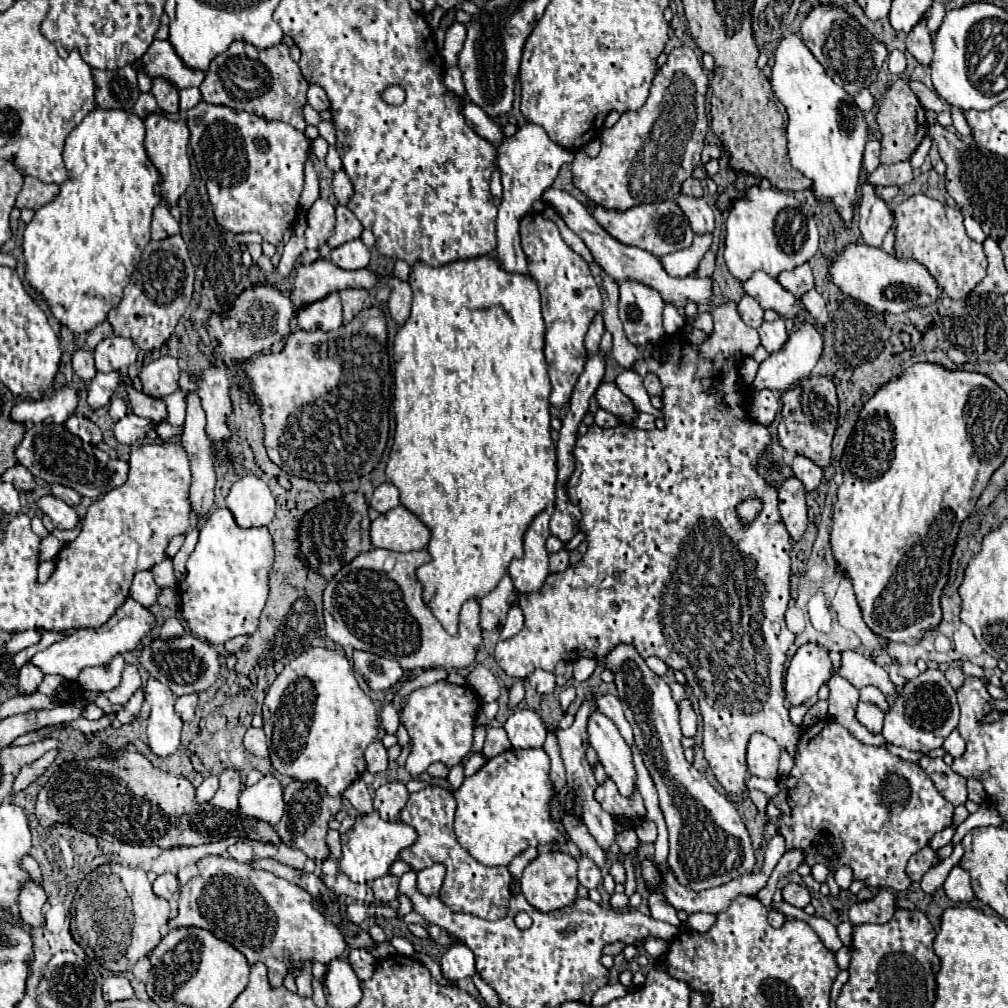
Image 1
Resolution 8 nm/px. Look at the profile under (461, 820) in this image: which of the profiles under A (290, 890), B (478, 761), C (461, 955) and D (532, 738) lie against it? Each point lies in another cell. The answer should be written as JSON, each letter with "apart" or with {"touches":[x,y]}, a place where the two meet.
{"A":"apart","B":{"touches":[478,770]},"C":"apart","D":{"touches":[527,748]}}

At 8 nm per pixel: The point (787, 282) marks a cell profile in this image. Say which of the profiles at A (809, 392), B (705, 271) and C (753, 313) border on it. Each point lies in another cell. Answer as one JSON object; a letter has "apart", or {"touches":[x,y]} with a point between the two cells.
{"A":"apart","B":"apart","C":"apart"}

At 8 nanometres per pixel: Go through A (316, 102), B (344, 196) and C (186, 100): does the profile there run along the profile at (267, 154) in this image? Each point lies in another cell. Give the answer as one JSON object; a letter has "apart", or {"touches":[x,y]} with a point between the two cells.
{"A":"apart","B":"apart","C":{"touches":[193,105]}}

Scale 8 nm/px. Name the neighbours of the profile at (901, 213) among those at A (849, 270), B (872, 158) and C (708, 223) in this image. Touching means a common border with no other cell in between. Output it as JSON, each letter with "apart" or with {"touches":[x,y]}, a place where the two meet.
{"A":{"touches":[924,267]},"B":"apart","C":"apart"}

